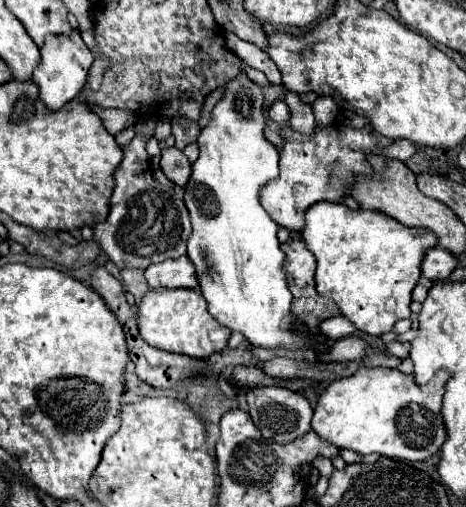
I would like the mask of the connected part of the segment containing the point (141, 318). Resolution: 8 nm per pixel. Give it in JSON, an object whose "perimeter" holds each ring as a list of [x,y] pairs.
{"perimeter":[[[174,289],[174,291],[148,291],[142,299],[142,303],[138,305],[138,327],[140,327],[140,335],[146,343],[150,343],[152,347],[158,347],[162,351],[170,351],[170,353],[180,353],[180,355],[188,355],[188,357],[196,357],[196,359],[206,359],[212,353],[220,353],[230,337],[230,331],[226,327],[222,327],[220,323],[214,323],[214,317],[206,311],[206,301],[202,299],[202,293],[198,289]]]}

